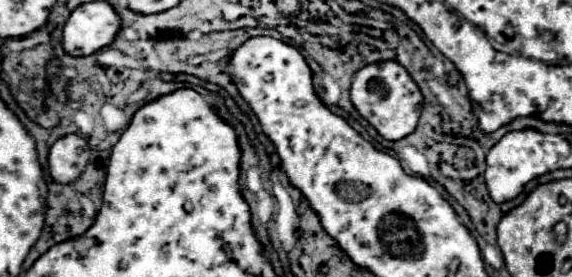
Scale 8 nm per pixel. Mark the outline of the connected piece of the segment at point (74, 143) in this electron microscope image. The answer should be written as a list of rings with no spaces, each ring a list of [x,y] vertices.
[[[80,135],[60,137],[48,155],[50,177],[58,183],[72,183],[80,177],[90,157],[90,145]]]

